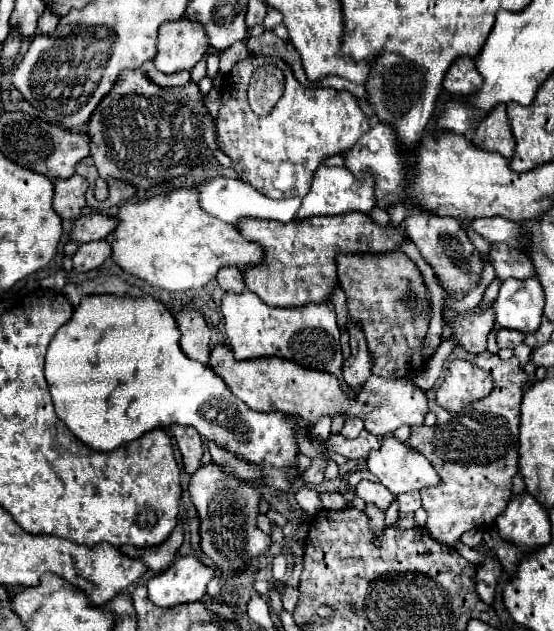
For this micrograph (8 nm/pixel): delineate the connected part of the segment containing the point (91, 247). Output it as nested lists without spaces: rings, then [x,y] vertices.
[[[105,239],[79,245],[77,253],[73,255],[73,269],[77,273],[91,271],[91,269],[99,267],[109,255],[111,255],[111,249],[109,249],[109,243]]]

